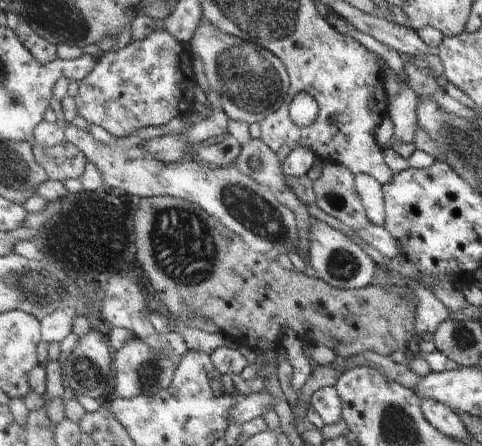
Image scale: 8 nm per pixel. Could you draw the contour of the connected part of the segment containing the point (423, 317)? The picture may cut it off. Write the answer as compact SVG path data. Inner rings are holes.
M407 282L407 285L410 286L416 298L412 329L416 336L421 333L432 335L438 324L447 319L449 311L430 290L423 288L421 284Z

